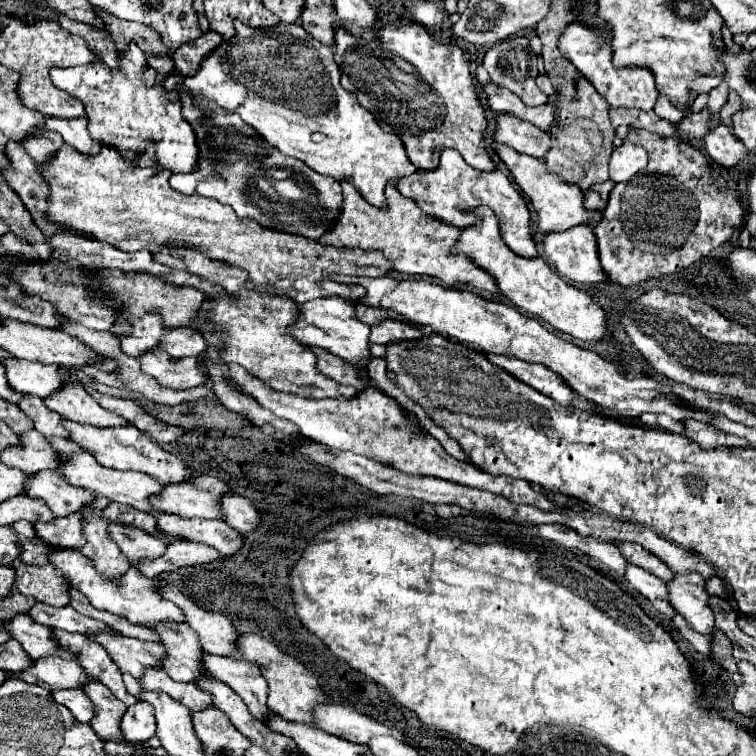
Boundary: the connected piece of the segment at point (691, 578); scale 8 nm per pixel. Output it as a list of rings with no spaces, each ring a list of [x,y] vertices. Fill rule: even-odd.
[[[698,572],[676,574],[668,586],[668,602],[684,616],[692,630],[702,634],[712,634],[714,616],[708,608],[708,592],[704,590],[704,578]]]

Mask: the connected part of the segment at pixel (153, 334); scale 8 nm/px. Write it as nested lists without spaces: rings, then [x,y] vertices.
[[[128,316],[130,322],[134,324],[134,334],[130,338],[126,338],[120,348],[128,354],[128,356],[138,356],[142,354],[146,348],[154,348],[160,344],[162,336],[166,332],[170,332],[170,328],[166,328],[162,324],[160,318],[156,316]]]

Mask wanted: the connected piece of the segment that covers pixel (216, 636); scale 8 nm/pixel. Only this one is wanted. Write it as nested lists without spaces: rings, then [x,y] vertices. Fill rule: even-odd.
[[[162,586],[160,594],[180,606],[186,624],[198,634],[198,642],[206,652],[240,660],[240,654],[236,654],[236,630],[226,616],[196,606],[176,586]]]

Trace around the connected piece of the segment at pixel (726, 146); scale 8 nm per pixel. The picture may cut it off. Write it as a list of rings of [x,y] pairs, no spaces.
[[[718,124],[712,132],[708,132],[704,138],[704,148],[708,152],[708,156],[720,164],[720,166],[726,166],[726,168],[732,168],[736,166],[744,156],[746,156],[746,150],[744,150],[744,144],[740,144],[740,140],[732,134],[732,130],[724,124]]]

